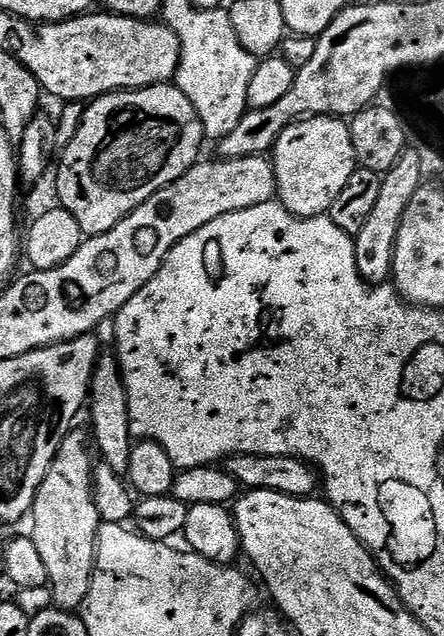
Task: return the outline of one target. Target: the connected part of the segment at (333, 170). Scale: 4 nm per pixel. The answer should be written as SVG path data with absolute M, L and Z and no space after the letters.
M311 116L294 120L279 134L271 149L273 173L277 183L276 199L296 216L323 216L331 202L357 169L348 123L335 116Z

